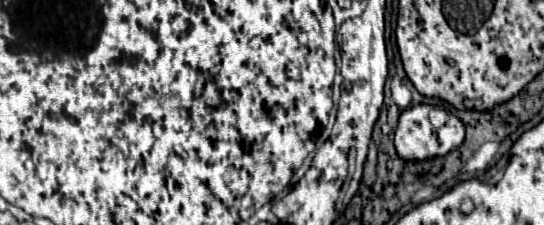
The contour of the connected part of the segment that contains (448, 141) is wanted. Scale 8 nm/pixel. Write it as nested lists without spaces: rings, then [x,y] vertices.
[[[416,105],[402,111],[398,127],[396,127],[396,153],[404,161],[426,161],[434,157],[442,157],[454,149],[458,149],[464,141],[464,125],[458,119],[448,119],[442,127],[432,127],[428,119],[428,105]]]

